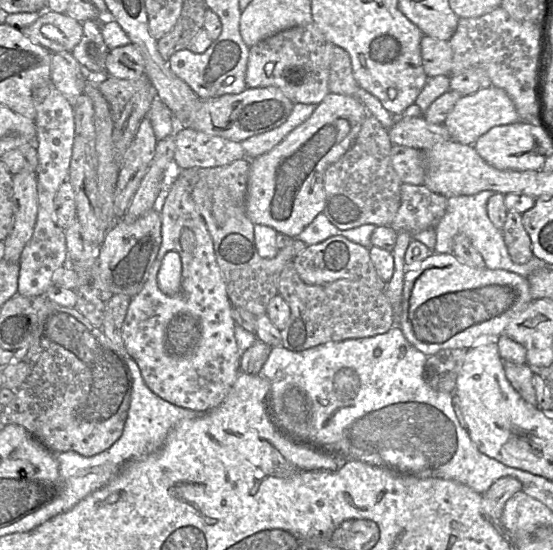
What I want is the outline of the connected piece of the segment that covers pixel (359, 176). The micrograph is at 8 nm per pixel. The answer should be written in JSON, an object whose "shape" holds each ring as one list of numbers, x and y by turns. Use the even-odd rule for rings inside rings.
{"shape":[[367,115,354,144,338,161,331,164,324,174,325,206,322,212,334,226,345,230,367,223,376,227,390,225,393,221,400,207,402,183,391,164,392,147,388,129,375,117]]}

